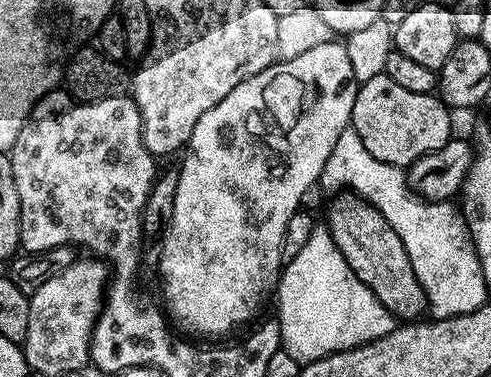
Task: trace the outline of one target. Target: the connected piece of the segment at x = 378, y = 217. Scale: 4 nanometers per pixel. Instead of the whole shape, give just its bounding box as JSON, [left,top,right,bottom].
[327,190,426,322]

